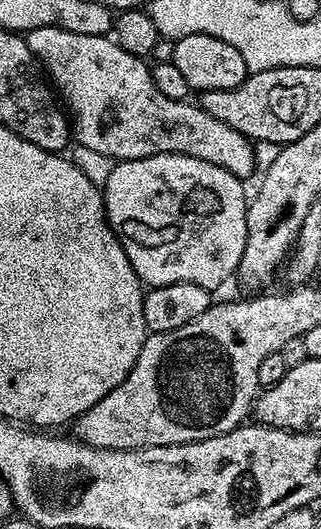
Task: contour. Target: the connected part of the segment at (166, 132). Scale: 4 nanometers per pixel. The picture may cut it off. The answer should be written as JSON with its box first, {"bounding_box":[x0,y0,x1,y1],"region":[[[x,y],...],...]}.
{"bounding_box":[25,27,256,180],"region":[[[38,27],[26,33],[25,39],[30,52],[44,66],[52,85],[60,88],[68,104],[74,141],[80,147],[105,154],[116,162],[179,153],[221,166],[242,180],[256,173],[255,149],[247,137],[207,114],[196,103],[166,97],[154,85],[150,65],[142,57],[120,48],[112,37],[70,33],[60,27]]]}

